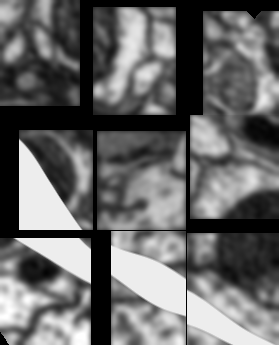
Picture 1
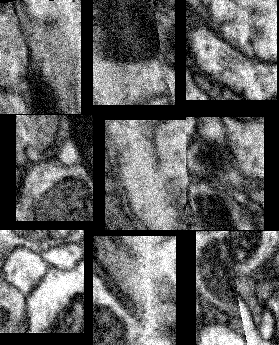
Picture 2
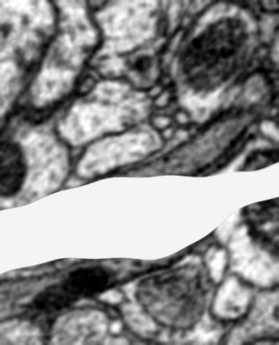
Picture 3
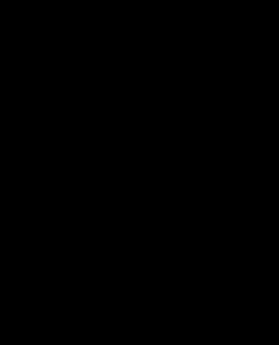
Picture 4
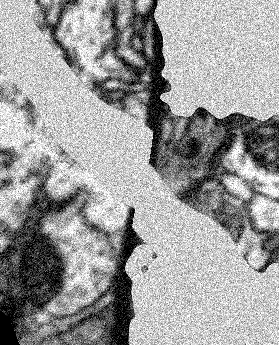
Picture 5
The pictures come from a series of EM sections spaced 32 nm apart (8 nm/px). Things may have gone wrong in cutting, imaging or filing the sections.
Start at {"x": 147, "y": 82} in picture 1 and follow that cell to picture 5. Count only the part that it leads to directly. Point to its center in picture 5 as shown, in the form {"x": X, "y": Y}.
{"x": 236, "y": 185}

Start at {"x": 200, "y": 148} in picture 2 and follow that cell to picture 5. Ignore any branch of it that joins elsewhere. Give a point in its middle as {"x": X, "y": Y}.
{"x": 83, "y": 38}

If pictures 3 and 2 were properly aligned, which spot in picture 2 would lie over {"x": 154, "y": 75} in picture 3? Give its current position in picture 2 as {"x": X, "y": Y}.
{"x": 199, "y": 168}

